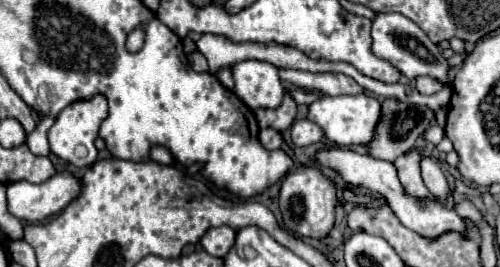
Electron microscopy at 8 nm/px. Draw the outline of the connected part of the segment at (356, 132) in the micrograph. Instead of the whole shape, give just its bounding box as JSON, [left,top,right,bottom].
[308,93,382,147]

